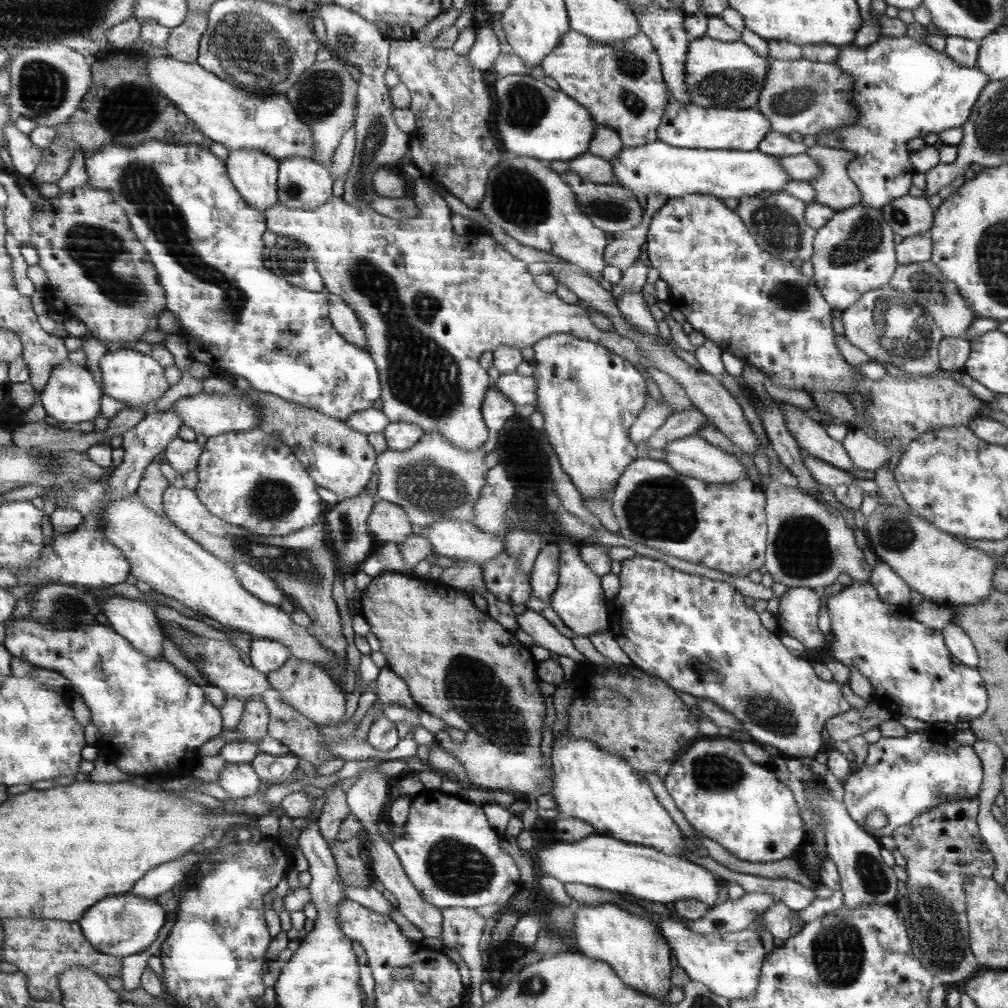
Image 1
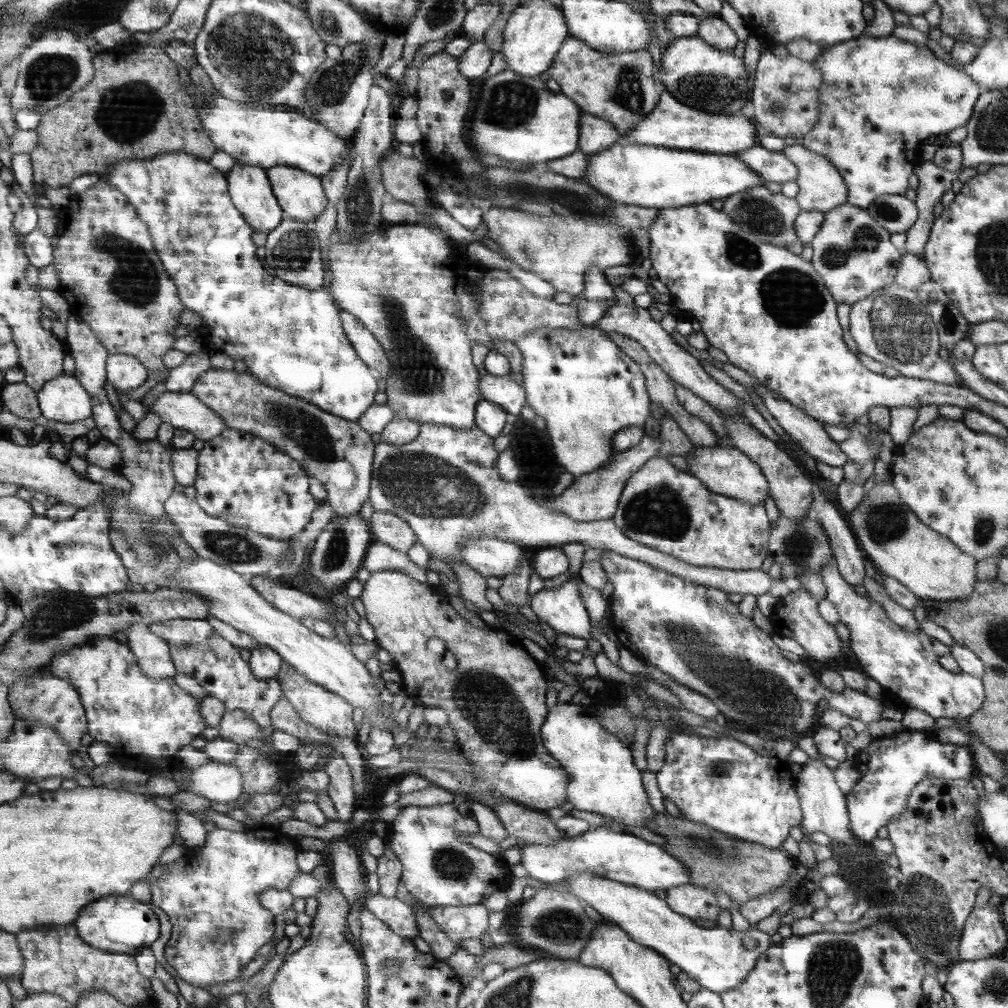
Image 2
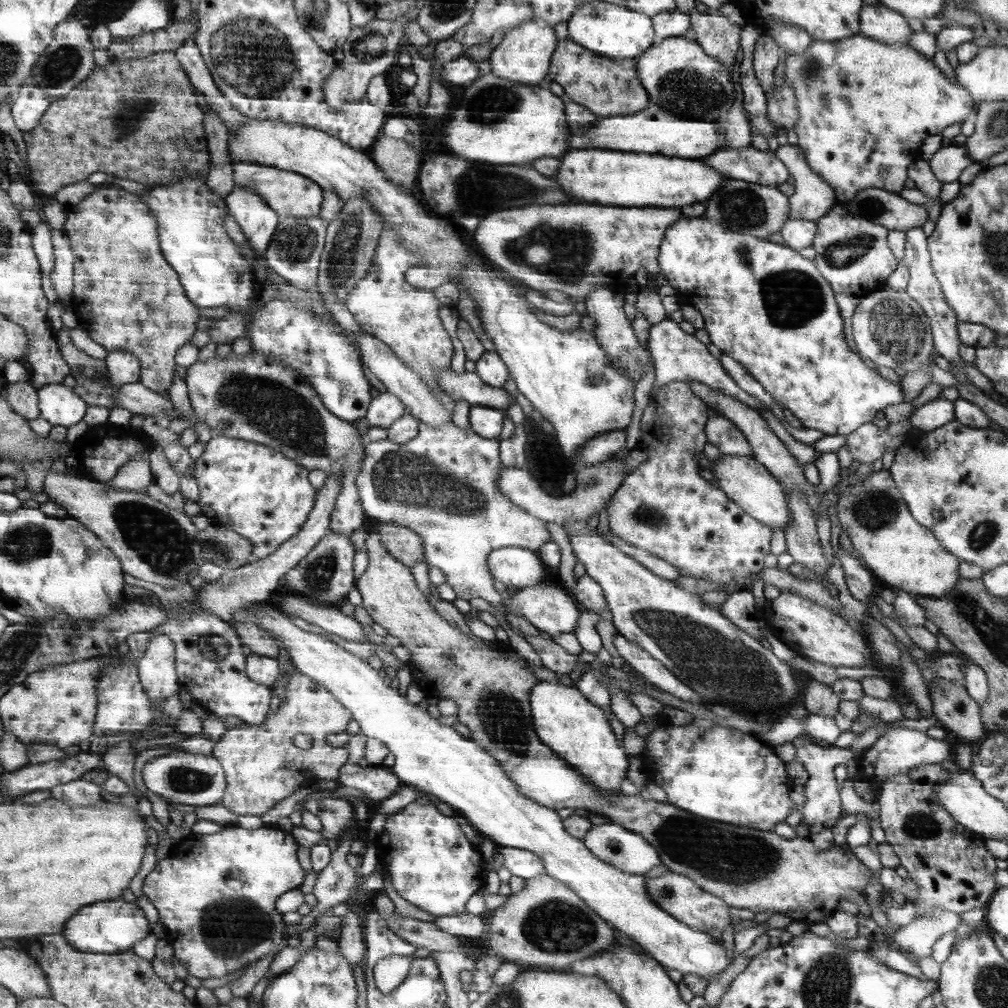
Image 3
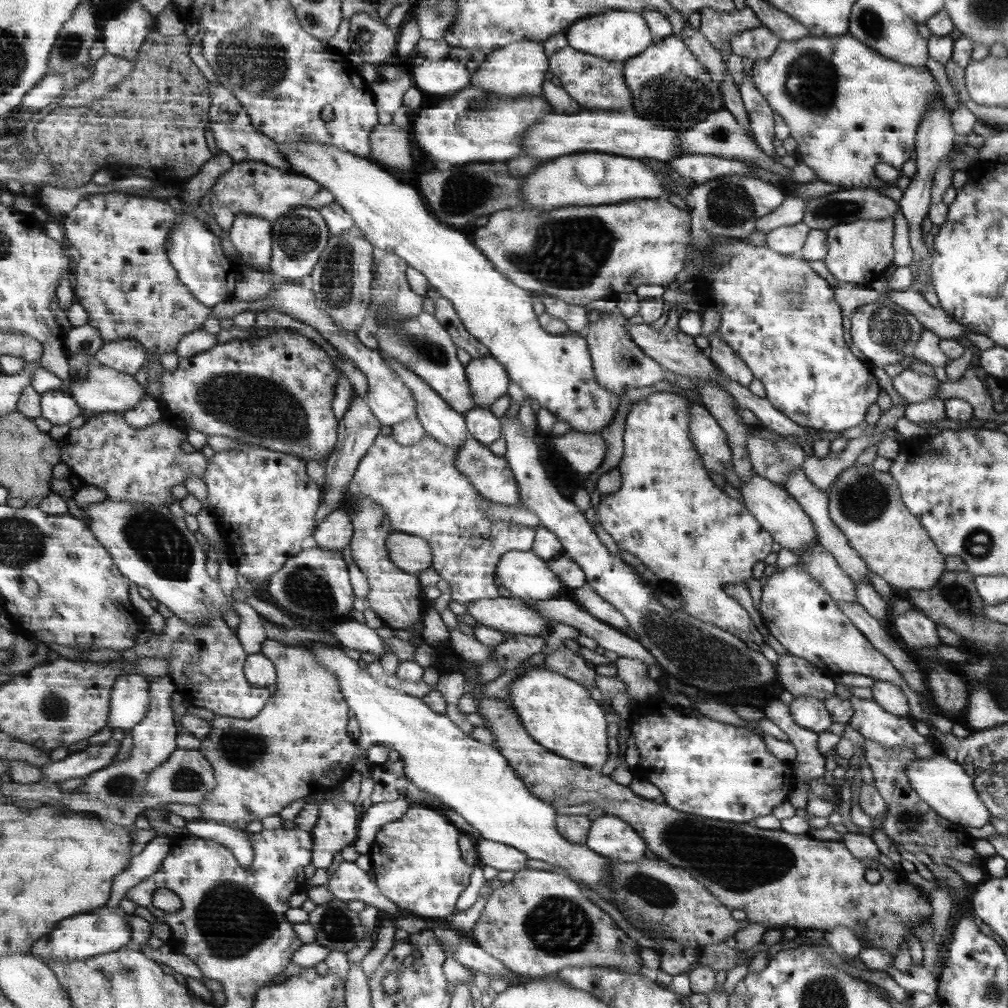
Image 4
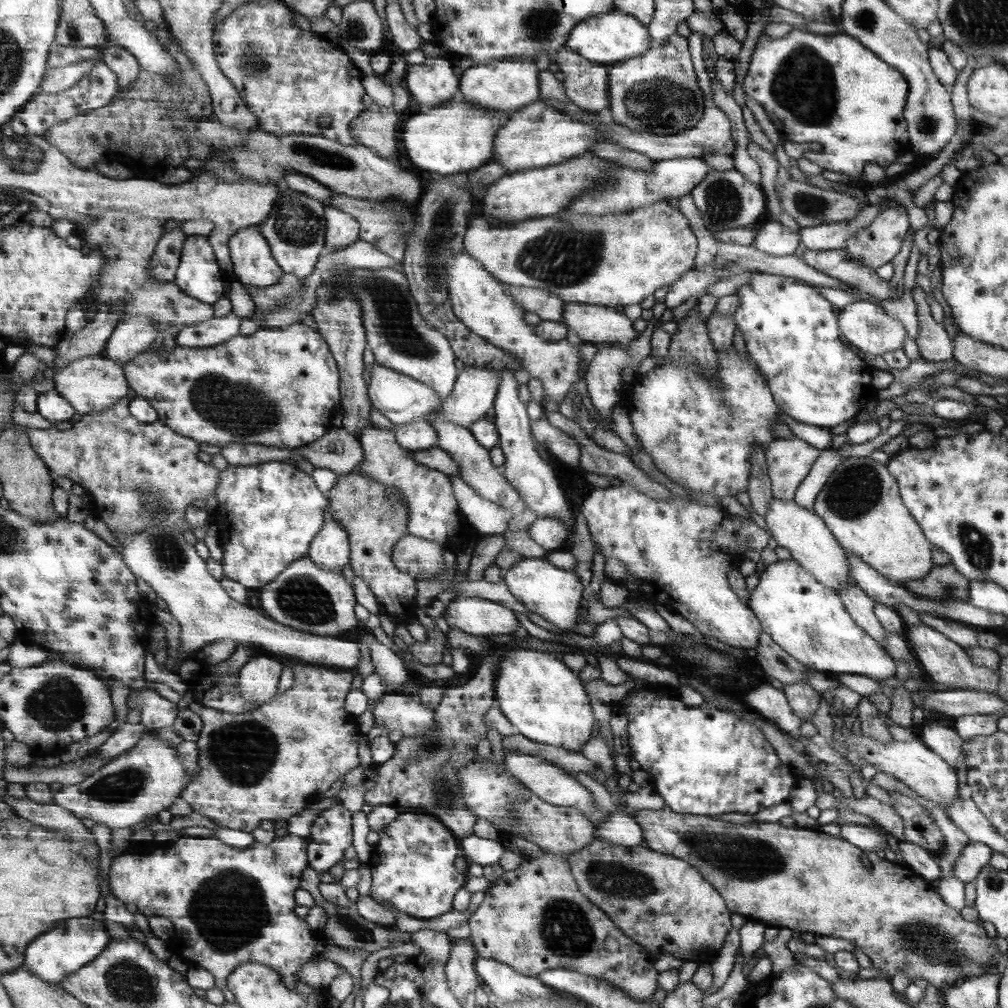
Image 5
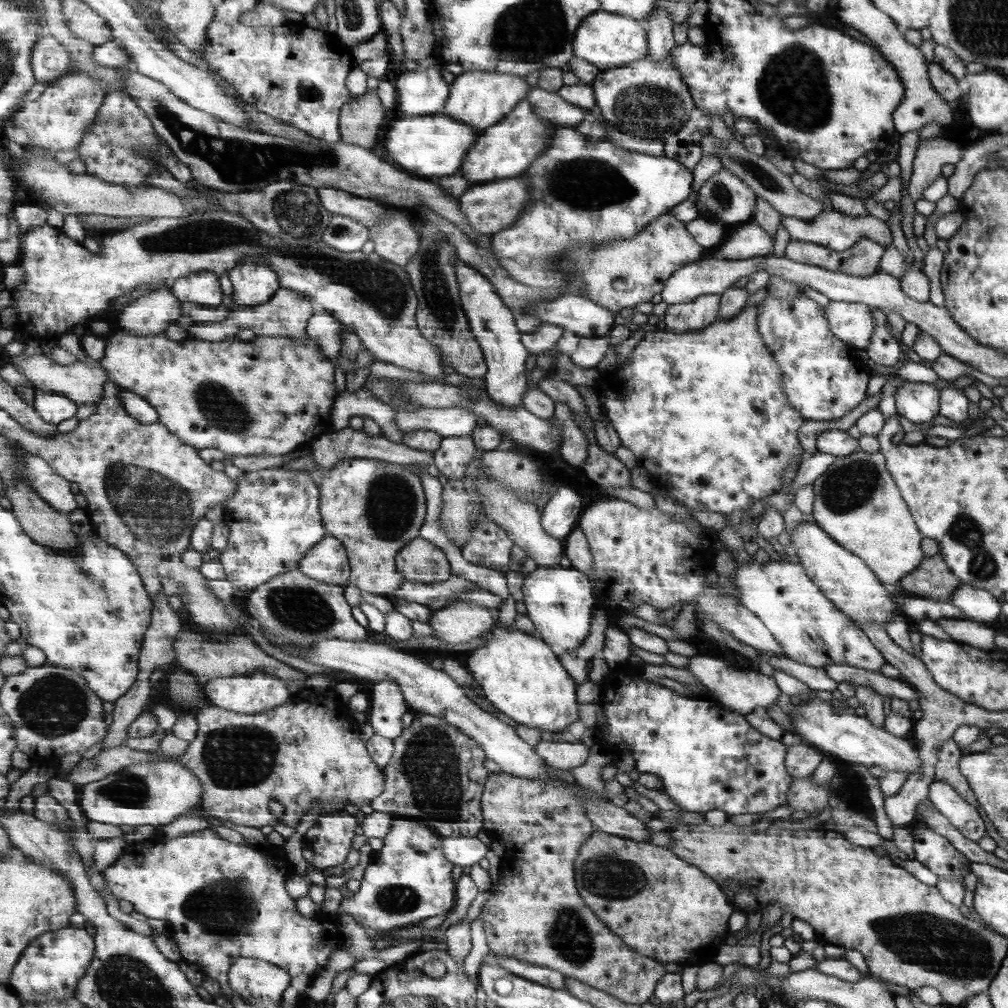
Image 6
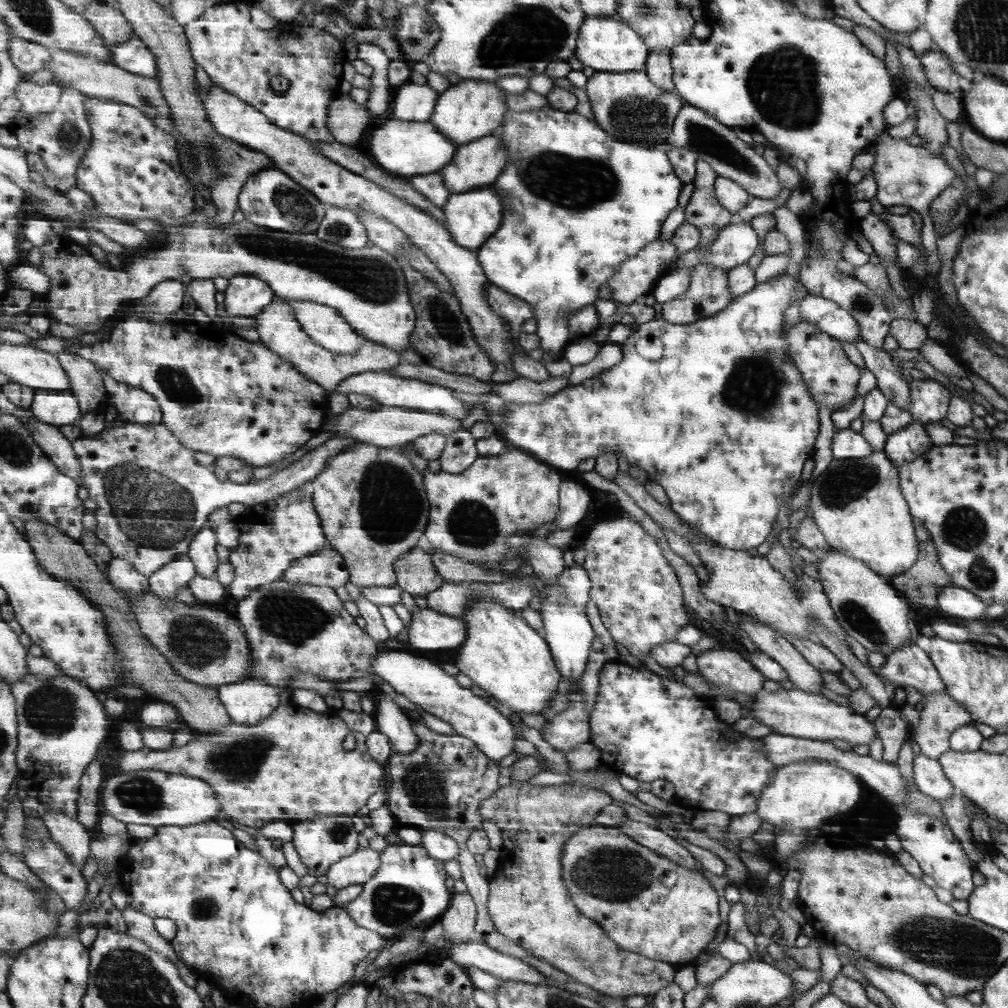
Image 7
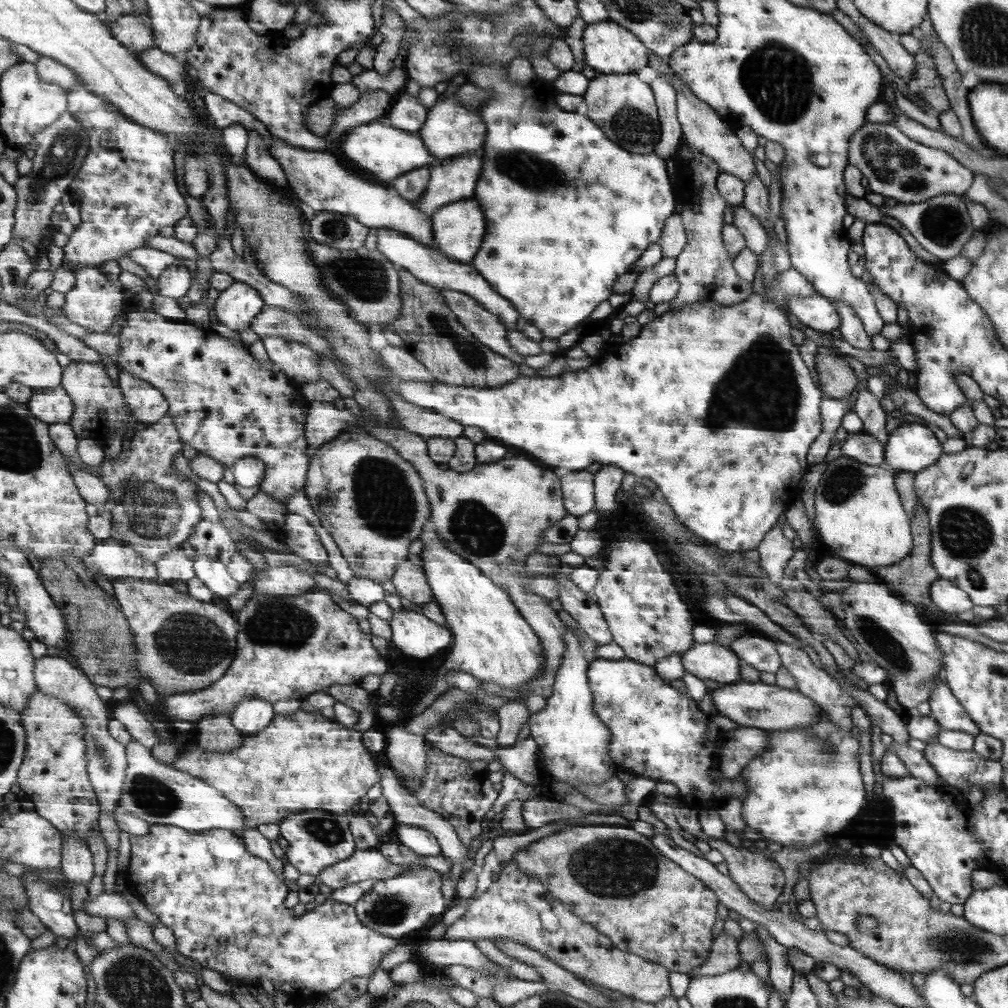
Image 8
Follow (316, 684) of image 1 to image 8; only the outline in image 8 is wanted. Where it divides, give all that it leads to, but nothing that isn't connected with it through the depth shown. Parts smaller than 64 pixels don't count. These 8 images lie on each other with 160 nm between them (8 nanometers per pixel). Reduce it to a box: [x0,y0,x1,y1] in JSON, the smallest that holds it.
[173,708,379,828]

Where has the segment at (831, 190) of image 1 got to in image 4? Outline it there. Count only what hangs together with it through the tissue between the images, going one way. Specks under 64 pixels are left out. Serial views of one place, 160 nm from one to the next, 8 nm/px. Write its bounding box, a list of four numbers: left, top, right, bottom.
[755,194,804,232]

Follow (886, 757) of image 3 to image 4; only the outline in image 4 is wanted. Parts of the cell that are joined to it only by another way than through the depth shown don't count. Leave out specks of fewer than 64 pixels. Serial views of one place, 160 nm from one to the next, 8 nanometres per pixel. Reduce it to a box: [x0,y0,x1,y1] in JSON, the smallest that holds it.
[847,696,929,753]

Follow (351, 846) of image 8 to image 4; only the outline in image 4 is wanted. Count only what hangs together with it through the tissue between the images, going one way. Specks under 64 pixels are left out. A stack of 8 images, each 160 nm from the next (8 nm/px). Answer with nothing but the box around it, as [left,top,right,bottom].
[313,797,360,868]

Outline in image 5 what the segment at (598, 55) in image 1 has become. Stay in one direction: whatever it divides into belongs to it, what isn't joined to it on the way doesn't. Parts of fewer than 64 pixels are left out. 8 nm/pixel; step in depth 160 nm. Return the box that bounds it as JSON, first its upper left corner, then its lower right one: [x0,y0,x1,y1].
[552,47,609,115]

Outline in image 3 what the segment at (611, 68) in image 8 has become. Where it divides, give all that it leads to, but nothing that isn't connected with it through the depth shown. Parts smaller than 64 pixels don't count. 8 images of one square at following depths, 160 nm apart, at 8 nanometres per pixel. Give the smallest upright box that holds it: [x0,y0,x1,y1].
[566,1,655,61]

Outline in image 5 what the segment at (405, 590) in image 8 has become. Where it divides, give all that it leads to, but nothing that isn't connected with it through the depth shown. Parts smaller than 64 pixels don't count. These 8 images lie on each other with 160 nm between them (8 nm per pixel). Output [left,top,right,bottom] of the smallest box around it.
[392,532,445,579]

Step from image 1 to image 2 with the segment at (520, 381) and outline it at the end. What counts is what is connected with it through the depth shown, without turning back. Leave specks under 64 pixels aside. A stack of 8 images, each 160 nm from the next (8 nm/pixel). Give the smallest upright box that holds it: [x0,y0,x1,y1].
[479,375,527,416]

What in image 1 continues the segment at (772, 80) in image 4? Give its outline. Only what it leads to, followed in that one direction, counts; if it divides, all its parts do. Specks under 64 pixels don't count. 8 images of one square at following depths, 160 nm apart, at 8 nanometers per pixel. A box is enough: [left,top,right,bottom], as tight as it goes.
[815,36,988,209]

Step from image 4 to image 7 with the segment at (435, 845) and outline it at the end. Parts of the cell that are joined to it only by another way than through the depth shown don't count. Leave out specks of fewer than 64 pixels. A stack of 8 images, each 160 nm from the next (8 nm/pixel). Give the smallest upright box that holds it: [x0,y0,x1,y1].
[341,840,449,940]

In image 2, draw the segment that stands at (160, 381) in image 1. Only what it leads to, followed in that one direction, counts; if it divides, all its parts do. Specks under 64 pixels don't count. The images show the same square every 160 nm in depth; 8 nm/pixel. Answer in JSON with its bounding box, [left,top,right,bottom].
[107,354,149,393]

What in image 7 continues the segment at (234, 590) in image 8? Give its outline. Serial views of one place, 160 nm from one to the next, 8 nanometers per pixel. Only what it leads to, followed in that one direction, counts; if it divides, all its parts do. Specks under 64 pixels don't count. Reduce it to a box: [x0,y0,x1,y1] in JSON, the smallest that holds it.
[188,526,222,578]

